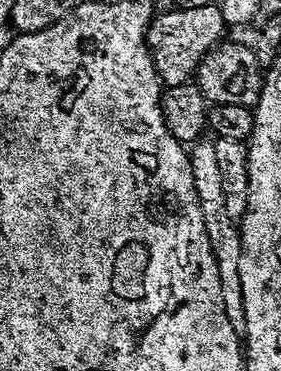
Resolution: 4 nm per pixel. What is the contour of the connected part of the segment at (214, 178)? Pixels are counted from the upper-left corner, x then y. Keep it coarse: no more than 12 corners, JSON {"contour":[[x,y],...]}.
{"contour":[[213,140],[191,144],[206,237],[222,281],[230,325],[243,333],[246,309],[238,277],[242,241],[226,213]]}

